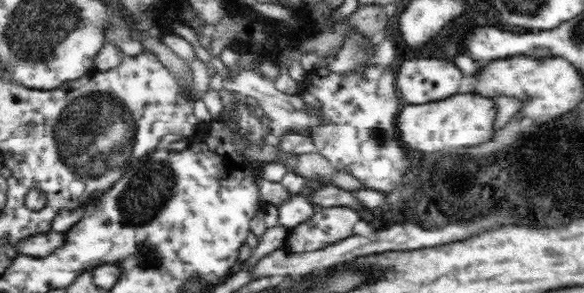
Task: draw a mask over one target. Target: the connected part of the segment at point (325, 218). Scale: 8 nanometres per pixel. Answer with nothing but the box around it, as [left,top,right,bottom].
[286,205,361,253]

